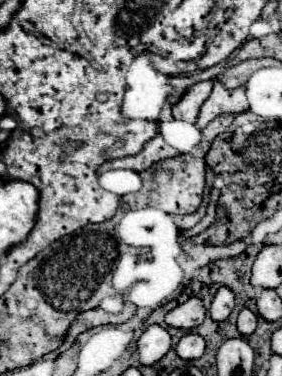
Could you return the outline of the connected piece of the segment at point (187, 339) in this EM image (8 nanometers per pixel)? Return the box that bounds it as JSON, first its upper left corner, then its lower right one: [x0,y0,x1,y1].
[175,332,205,360]

